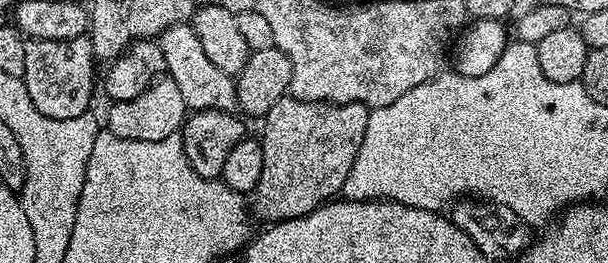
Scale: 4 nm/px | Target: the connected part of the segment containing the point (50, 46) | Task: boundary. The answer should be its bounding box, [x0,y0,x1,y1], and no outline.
[22,35,97,119]

